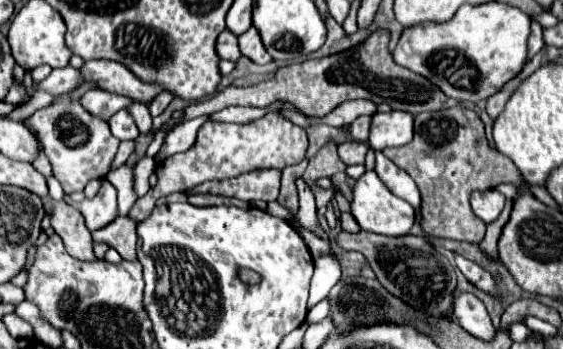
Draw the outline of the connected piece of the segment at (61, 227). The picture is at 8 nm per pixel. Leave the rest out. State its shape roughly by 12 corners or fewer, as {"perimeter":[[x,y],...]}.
{"perimeter":[[49,199],[51,225],[69,255],[95,261],[83,215]]}

